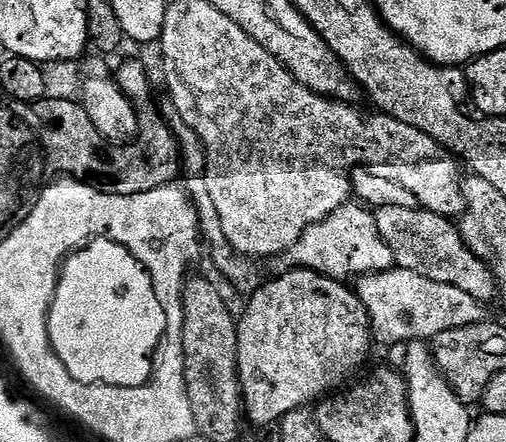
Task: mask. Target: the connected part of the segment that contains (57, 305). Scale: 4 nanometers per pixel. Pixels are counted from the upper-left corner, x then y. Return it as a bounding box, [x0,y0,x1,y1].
[44,233,170,389]

